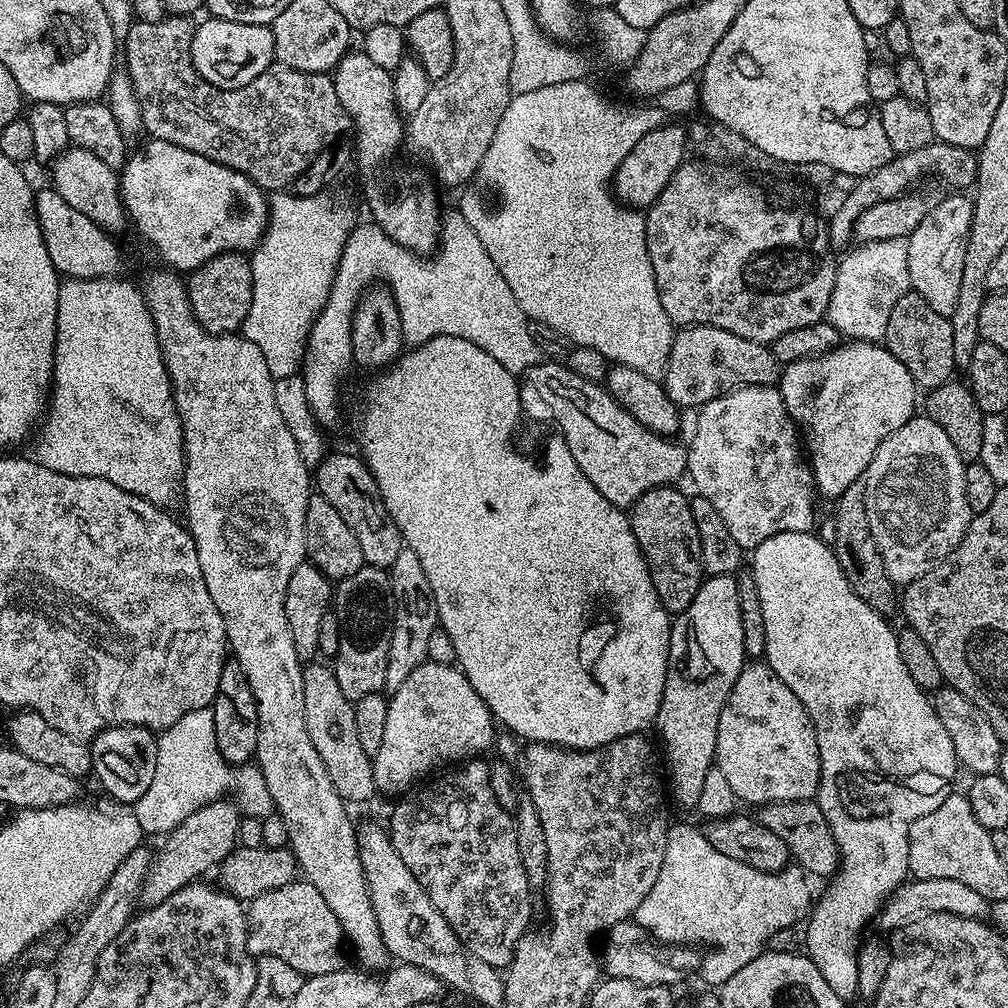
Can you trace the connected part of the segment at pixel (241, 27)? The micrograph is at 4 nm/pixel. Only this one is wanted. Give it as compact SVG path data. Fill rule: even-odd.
M207 19L196 24L192 45L186 50L192 57L198 74L202 74L206 82L210 82L215 88L241 88L254 82L258 74L272 67L276 51L274 34L269 25Z

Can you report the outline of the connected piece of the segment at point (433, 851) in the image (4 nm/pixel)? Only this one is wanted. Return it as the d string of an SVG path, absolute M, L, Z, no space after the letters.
M480 758L469 759L467 762L440 774L445 774L445 776L437 775L432 778L437 778L437 780L429 779L427 783L420 786L425 786L425 788L417 787L411 794L405 795L401 799L405 800L392 812L390 835L394 842L394 850L398 850L398 858L402 858L402 862L406 862L406 866L410 866L410 874L414 874L414 878L418 878L418 882L422 886L422 890L426 890L426 894L430 894L430 902L434 902L434 906L438 906L438 914L442 914L442 918L446 918L446 922L450 922L456 937L475 956L482 958L482 962L490 962L490 966L504 970L507 969L508 963L514 958L518 942L525 932L529 931L530 924L528 924L528 919L532 916L533 893L528 886L526 870L522 870L522 858L518 858L518 838L516 837L516 822L513 813L509 809L503 808L498 802L498 798L494 798L494 790L490 790L490 770L488 769L488 764L482 761L483 759Z

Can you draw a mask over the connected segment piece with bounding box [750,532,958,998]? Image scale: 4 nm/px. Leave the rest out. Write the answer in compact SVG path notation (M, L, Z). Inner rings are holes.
M783 532L774 534L774 538L766 538L750 552L750 571L754 582L758 586L758 598L762 602L762 622L766 622L766 650L764 656L768 667L794 690L798 702L810 714L812 724L816 728L816 737L818 738L818 750L820 751L820 785L814 797L816 804L826 814L826 822L830 826L830 834L834 834L834 842L840 851L840 867L836 870L836 875L827 881L828 889L815 901L810 915L807 917L808 924L808 948L806 954L822 970L822 978L830 985L830 990L834 994L845 998L856 996L858 990L858 958L862 951L862 941L865 939L864 927L868 923L877 919L880 905L909 879L908 870L908 835L910 826L922 814L930 814L930 810L935 810L942 801L954 790L952 784L956 780L958 773L958 761L954 754L954 745L950 742L950 734L946 734L946 726L938 718L934 710L929 693L920 688L917 682L910 678L910 673L906 670L905 663L902 662L901 655L898 654L898 636L897 629L891 628L887 624L887 619L881 616L881 613L875 612L850 586L842 566L838 562L835 551L828 548L812 532Z

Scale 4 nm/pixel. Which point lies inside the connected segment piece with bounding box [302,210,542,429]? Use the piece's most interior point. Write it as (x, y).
(459, 293)

